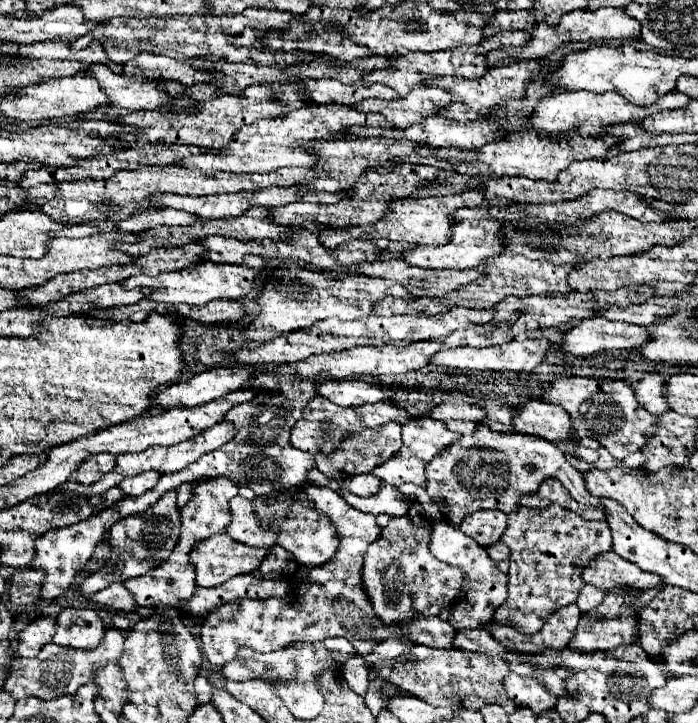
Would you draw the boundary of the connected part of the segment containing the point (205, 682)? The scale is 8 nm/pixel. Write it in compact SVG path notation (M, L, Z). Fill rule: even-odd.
M200 675L200 677L194 681L194 691L196 691L200 703L208 703L208 701L210 701L212 689L214 689L214 681L212 681L210 677L206 679L206 675Z

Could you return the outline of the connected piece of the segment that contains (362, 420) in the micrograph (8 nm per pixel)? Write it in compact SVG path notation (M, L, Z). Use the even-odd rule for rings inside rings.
M314 397L312 401L308 401L304 417L294 425L292 435L290 435L290 443L296 449L312 453L312 455L330 453L332 449L340 449L340 443L354 433L362 433L364 429L380 429L390 421L394 421L398 425L404 425L410 419L414 419L414 417L410 417L404 409L400 409L392 403L370 403L370 405L344 409L344 407L338 407L324 397Z

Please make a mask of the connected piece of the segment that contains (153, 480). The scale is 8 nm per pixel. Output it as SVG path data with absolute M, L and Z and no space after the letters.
M154 470L148 471L148 473L140 473L140 475L136 475L136 477L124 479L118 487L120 487L124 493L128 493L128 495L142 495L142 493L150 491L152 487L156 487L158 477L160 476L161 474Z

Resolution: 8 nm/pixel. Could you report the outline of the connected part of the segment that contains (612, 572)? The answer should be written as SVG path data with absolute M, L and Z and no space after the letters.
M614 551L602 553L596 561L592 561L592 567L582 569L582 579L604 591L616 591L620 587L632 587L632 589L664 587L662 577L638 569L636 565L624 561L622 557L616 557Z

